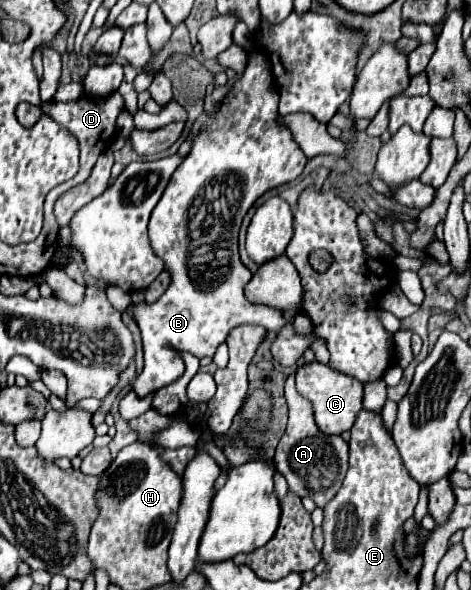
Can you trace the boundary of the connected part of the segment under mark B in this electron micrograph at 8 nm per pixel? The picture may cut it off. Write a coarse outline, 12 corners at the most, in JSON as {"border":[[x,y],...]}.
{"border":[[251,51],[149,221],[171,285],[133,305],[147,397],[229,331],[249,303],[239,225],[307,163]]}

